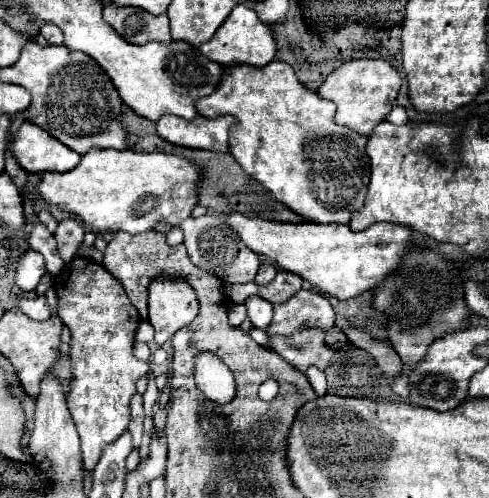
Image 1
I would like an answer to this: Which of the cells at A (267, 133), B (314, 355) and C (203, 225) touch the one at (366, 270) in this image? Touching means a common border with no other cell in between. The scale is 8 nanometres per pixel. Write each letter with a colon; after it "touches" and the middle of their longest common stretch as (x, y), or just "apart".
A: touches (327, 223)
B: apart
C: touches (242, 239)

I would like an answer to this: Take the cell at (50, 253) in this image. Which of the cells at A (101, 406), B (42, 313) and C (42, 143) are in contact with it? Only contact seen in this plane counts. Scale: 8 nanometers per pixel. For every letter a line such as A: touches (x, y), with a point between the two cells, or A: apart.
A: touches (61, 271)
B: apart
C: apart

